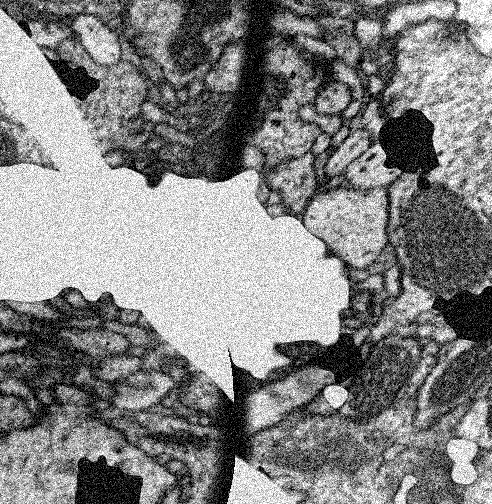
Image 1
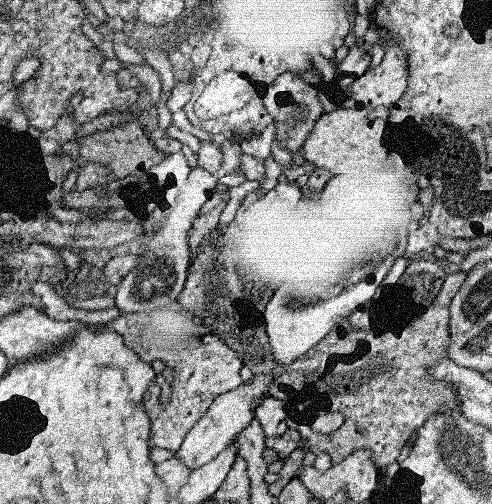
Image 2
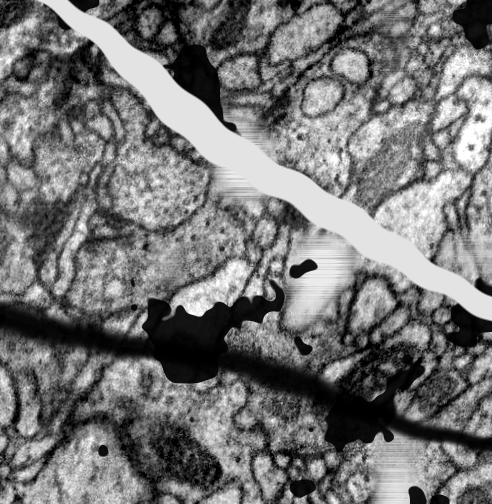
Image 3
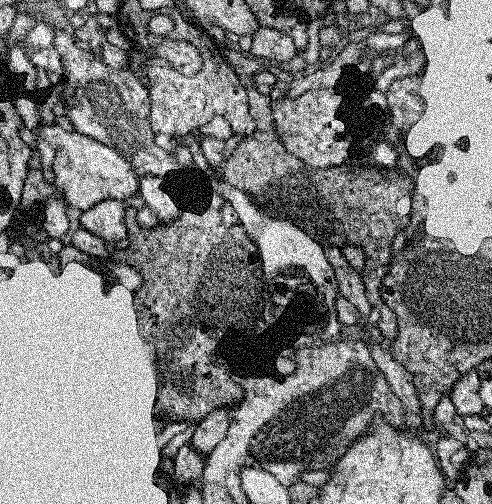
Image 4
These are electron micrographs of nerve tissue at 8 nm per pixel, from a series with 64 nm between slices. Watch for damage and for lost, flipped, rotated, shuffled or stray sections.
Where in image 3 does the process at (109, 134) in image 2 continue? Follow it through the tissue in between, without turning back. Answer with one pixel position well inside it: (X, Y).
(135, 271)

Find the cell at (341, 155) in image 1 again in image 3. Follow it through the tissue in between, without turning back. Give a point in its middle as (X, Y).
(446, 112)

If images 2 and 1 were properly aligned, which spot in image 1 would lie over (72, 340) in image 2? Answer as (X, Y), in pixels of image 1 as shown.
(51, 436)

